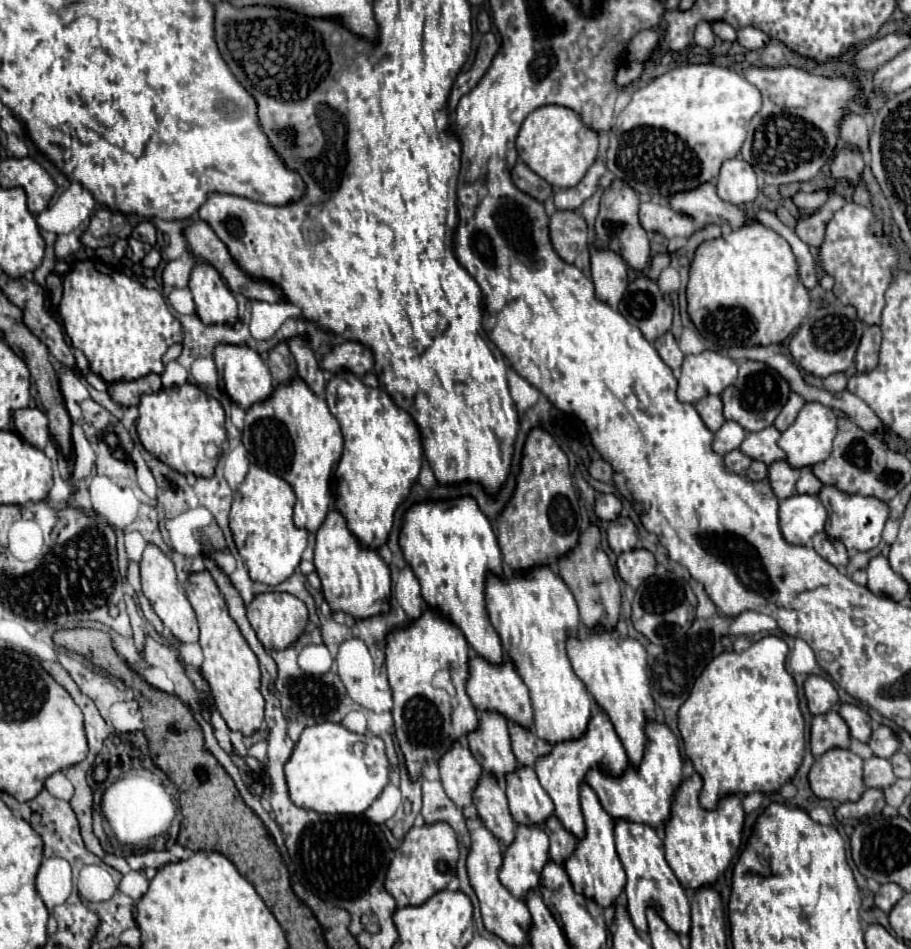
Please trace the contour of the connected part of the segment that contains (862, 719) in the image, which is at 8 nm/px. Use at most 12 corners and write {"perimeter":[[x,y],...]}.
{"perimeter":[[842,705],[838,713],[850,735],[866,743],[872,735],[870,717],[856,705]]}

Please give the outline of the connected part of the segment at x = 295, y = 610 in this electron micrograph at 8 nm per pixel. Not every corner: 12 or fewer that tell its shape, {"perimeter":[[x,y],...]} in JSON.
{"perimeter":[[262,593],[248,619],[268,651],[288,649],[308,625],[290,593]]}

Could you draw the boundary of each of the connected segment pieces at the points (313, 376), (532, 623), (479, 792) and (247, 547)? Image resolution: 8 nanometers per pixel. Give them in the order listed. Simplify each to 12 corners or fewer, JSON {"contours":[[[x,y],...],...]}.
{"contours":[[[304,335],[288,339],[298,375],[316,395],[326,377]],[[548,565],[488,573],[486,609],[530,689],[536,735],[582,737],[594,699],[580,631]],[[484,773],[472,793],[484,825],[504,845],[516,823],[506,793]],[[250,465],[229,526],[252,581],[278,585],[308,531],[294,491]]]}

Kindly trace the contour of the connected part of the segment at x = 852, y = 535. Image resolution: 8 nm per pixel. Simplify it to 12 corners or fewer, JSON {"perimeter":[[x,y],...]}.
{"perimeter":[[822,487],[826,533],[848,551],[878,547],[890,509]]}

